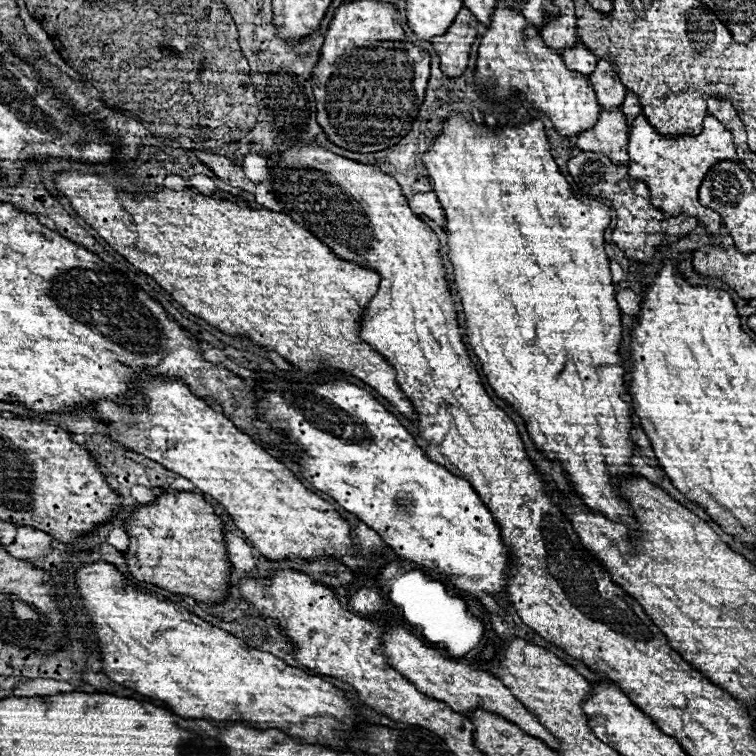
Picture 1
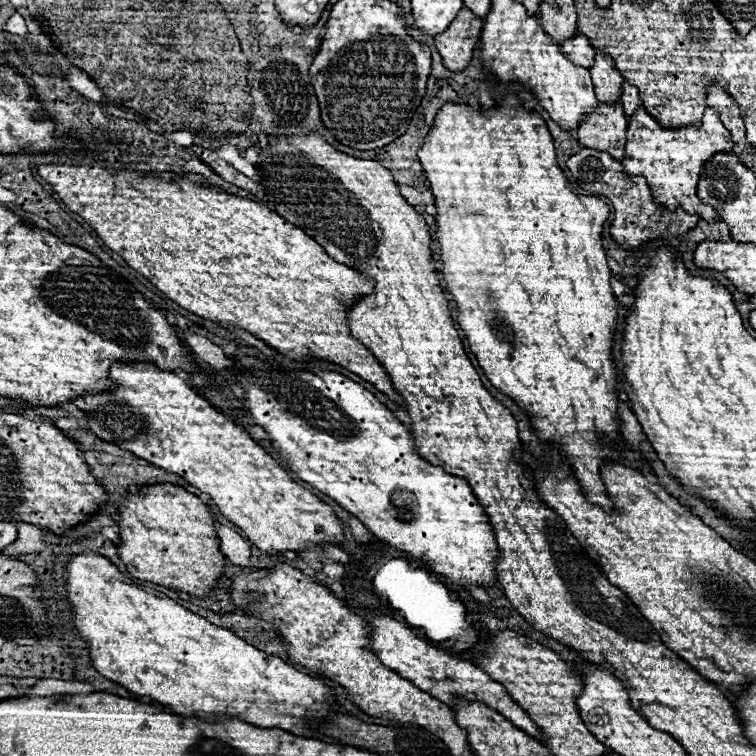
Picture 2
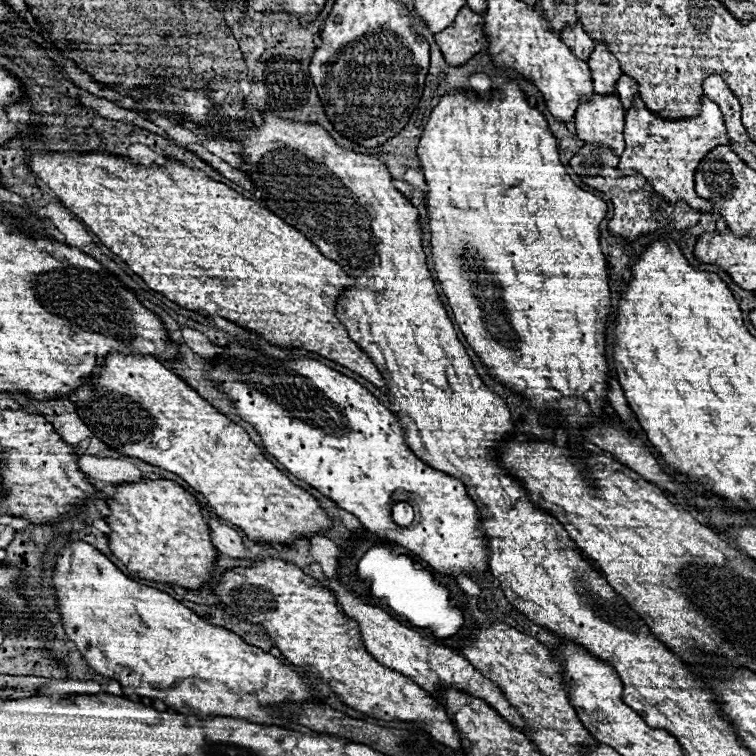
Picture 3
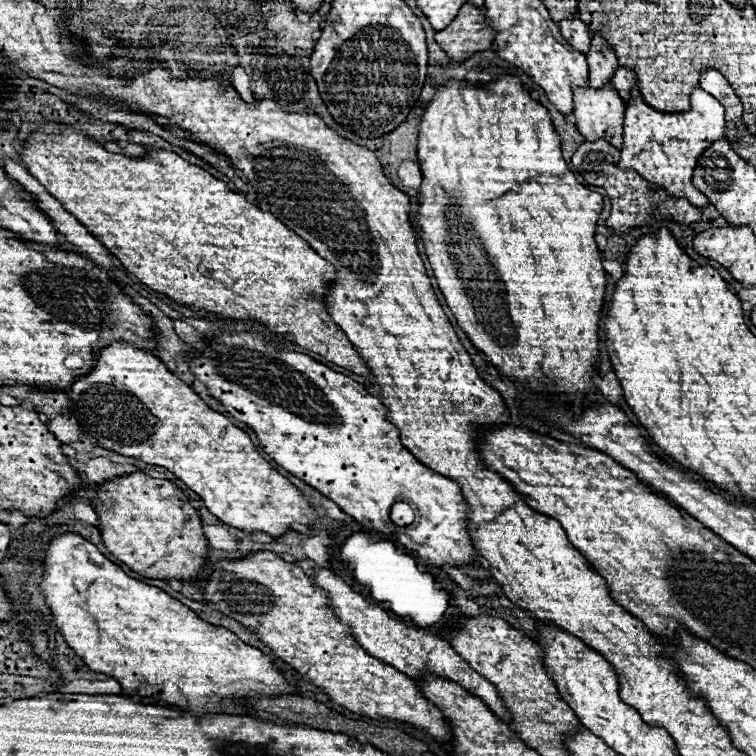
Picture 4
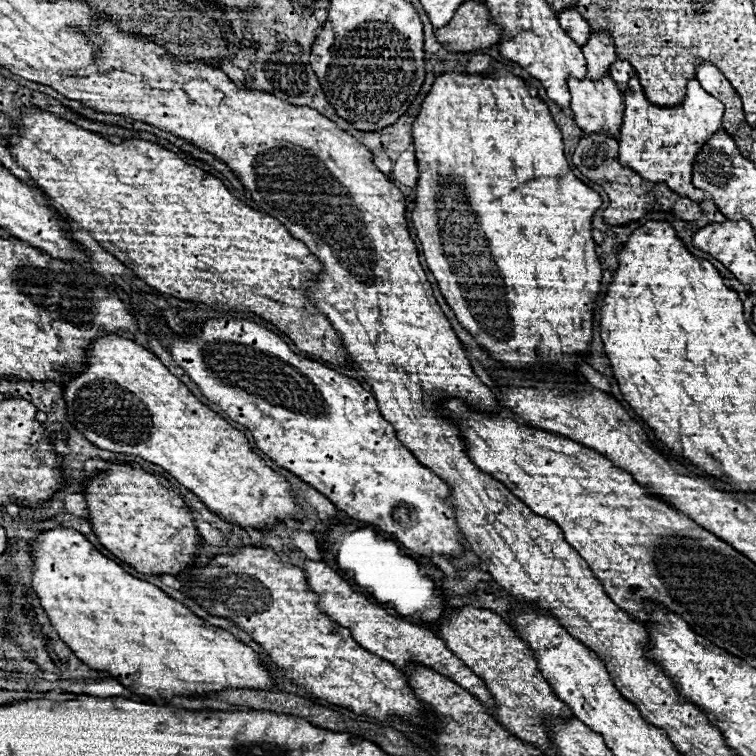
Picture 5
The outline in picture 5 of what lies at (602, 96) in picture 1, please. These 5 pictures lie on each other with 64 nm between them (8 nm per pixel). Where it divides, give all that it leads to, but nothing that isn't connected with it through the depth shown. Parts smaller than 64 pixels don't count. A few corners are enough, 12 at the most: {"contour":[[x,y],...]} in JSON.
{"contour":[[592,32],[582,52],[588,78],[608,74],[616,60],[608,32]]}

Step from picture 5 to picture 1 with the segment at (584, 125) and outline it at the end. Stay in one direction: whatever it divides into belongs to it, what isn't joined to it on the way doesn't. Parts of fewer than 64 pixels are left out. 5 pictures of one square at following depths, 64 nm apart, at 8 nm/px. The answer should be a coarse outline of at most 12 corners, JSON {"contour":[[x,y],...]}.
{"contour":[[600,110],[578,148],[628,164],[628,122],[620,110]]}

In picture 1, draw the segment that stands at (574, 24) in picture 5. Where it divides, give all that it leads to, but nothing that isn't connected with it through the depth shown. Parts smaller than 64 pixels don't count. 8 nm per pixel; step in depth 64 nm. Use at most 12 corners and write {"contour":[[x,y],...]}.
{"contour":[[582,42],[566,48],[562,58],[570,70],[594,72],[596,58]]}

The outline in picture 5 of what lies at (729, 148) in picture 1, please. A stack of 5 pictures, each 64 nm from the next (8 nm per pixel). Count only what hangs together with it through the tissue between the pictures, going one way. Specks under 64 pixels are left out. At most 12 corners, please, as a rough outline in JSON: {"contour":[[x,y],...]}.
{"contour":[[692,78],[680,106],[624,92],[618,160],[702,202],[700,146],[724,106]]}

